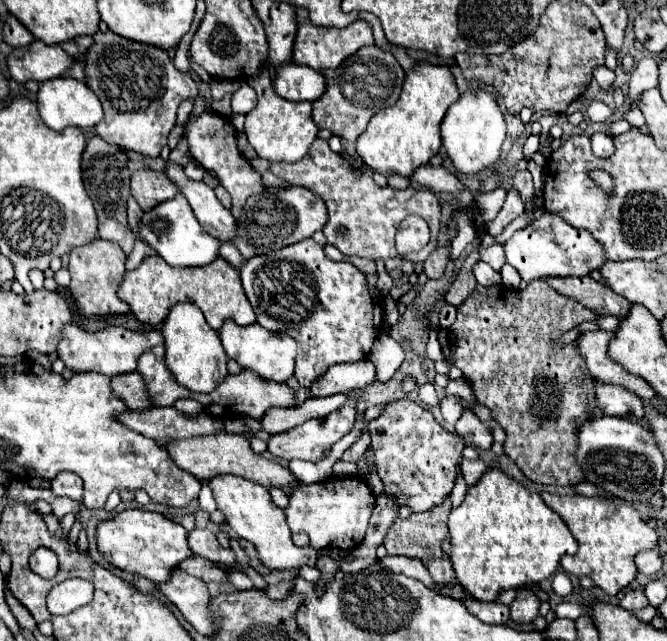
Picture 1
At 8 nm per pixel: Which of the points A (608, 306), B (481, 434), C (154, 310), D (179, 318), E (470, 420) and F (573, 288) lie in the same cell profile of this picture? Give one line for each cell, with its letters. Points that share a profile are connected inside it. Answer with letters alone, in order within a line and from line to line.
A F
B E
C
D

